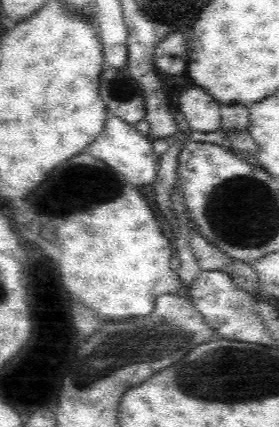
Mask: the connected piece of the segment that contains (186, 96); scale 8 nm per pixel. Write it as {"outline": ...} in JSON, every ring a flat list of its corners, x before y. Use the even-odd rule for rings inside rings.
{"outline":[[198,86,188,88,179,95,178,106,180,106,185,128,201,133,220,129,221,105]]}

